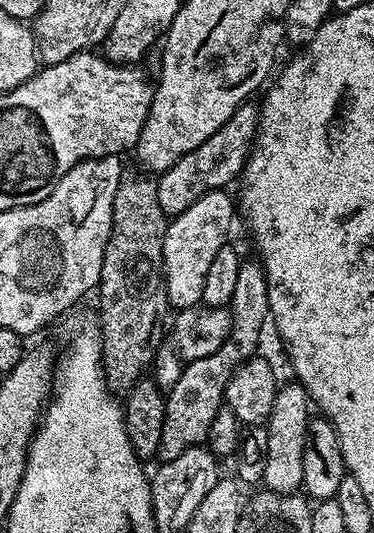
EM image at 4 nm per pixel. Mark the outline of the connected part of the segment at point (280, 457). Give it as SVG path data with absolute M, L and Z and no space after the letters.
M291 380L291 383L280 385L273 412L267 417L265 423L267 435L269 436L269 456L265 460L265 468L261 479L262 485L272 494L293 494L302 487L303 484L303 453L305 452L305 440L307 439L307 424L311 421L312 411L307 411L309 407L309 395L307 389L297 380Z

